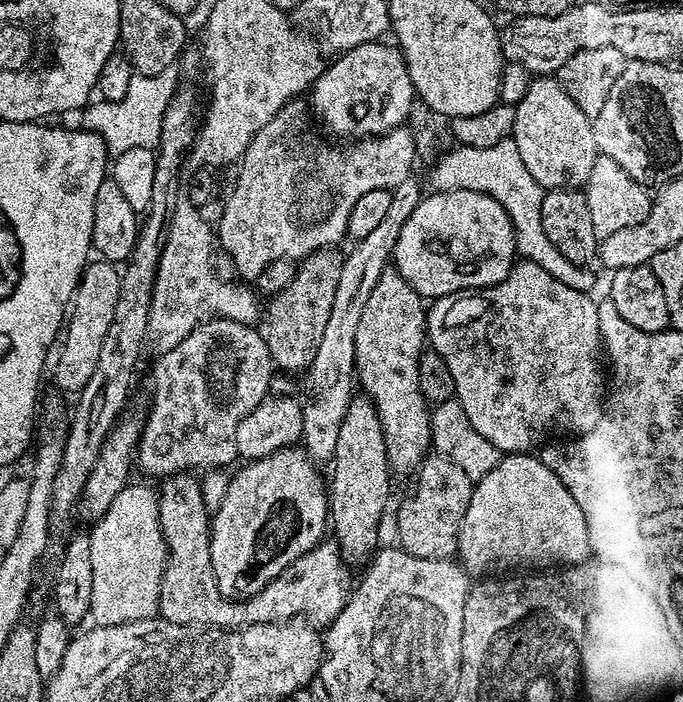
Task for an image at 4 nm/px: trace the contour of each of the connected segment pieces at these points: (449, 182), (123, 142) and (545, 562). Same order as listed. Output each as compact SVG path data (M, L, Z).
M512 139L498 142L498 146L456 146L444 153L436 160L432 172L432 188L438 192L450 192L453 188L474 190L494 198L512 223L512 231L516 233L516 251L521 257L546 270L552 278L558 278L564 286L571 288L587 289L588 268L570 262L554 250L550 238L546 238L546 230L542 230L542 198L545 189L538 182L534 182L530 170L522 163L518 155L518 146Z
M177 65L167 67L162 74L142 75L133 73L122 98L116 102L104 100L89 103L81 113L81 124L87 131L94 131L101 137L109 155L125 153L134 148L155 149L159 145L161 120L169 101L177 91L178 85Z
M532 454L505 455L496 468L475 481L454 543L455 555L469 574L492 574L495 568L532 570L537 566L567 566L583 559L589 550L586 522L582 510L578 510L578 502L570 498L570 490Z

